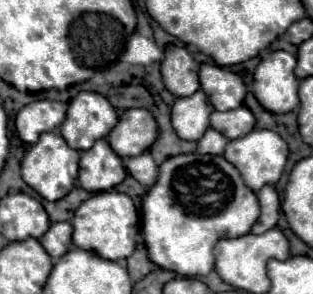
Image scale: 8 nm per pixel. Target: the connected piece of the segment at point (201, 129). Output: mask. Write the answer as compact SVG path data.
M197 90L193 96L177 98L171 108L173 128L183 140L199 140L209 128L211 106L203 90Z

